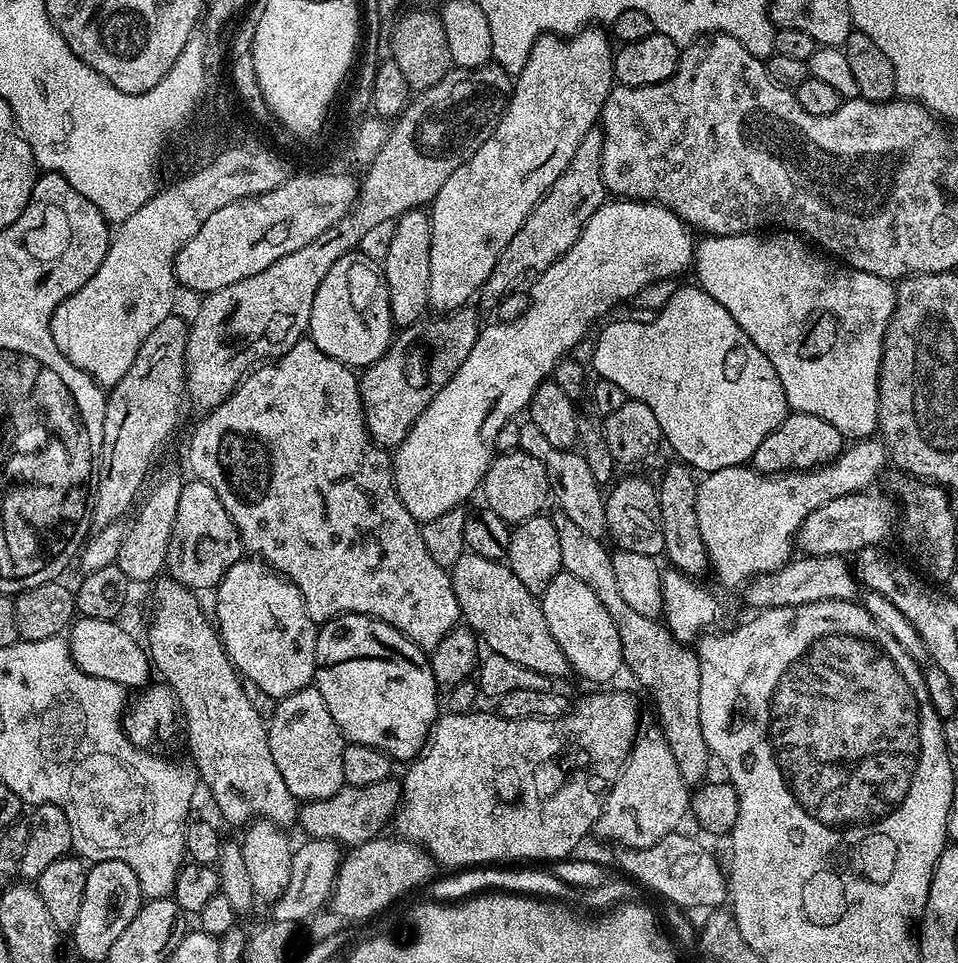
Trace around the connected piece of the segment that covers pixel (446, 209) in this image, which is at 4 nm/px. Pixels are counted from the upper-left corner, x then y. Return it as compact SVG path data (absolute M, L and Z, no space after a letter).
M589 26L584 31L576 32L567 38L553 38L551 35L545 34L536 39L528 55L526 66L515 77L514 87L509 95L502 118L498 122L498 126L494 126L494 134L490 134L490 138L486 138L486 142L482 142L482 146L478 146L474 155L466 162L462 162L462 166L458 166L458 170L454 170L454 174L450 174L450 178L446 178L442 190L438 190L438 194L432 199L430 205L432 237L430 238L429 309L440 314L455 312L456 309L465 307L471 301L468 299L471 296L473 299L484 287L486 278L490 278L490 270L494 270L502 250L506 250L506 246L510 246L510 238L514 238L514 234L518 234L518 230L522 230L522 222L526 222L526 218L534 210L534 206L548 193L548 188L554 186L554 182L558 182L558 178L570 166L570 158L574 158L574 150L578 150L578 142L582 142L582 138L586 138L586 134L591 128L597 127L602 106L606 102L608 93L614 87L613 59L613 41L610 39L609 33L600 26Z

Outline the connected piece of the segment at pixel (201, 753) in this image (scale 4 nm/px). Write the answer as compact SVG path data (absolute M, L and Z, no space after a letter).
M160 578L155 581L152 592L152 621L148 624L146 651L153 669L160 671L159 679L172 689L176 703L182 713L182 724L188 727L188 752L192 755L191 763L199 779L208 787L220 816L228 824L247 826L253 820L269 820L272 824L287 826L297 823L298 801L286 790L274 758L270 758L268 725L265 717L250 706L246 699L244 680L220 641L213 621L204 617L200 604L196 601L197 593L191 588L183 588L177 580Z

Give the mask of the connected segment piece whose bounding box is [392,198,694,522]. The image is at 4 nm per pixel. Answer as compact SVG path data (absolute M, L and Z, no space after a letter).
M612 198L601 204L598 210L594 210L594 214L586 222L586 226L582 230L582 234L578 238L578 242L574 242L574 246L570 246L570 250L566 250L566 254L562 258L558 258L549 268L543 269L533 279L532 284L532 301L528 304L528 309L521 316L516 316L513 320L508 320L505 324L487 324L485 323L480 329L478 338L474 342L474 350L470 350L470 354L466 354L466 362L462 362L462 366L458 366L458 370L454 374L454 378L450 378L450 382L446 382L446 386L442 386L442 390L438 390L438 394L434 394L434 398L430 402L430 406L426 406L426 410L416 419L414 426L406 434L406 438L400 443L399 448L395 449L392 456L392 477L394 478L394 486L398 498L402 502L402 506L406 506L406 510L415 520L421 522L438 518L438 514L446 514L446 510L454 510L461 506L467 505L467 500L472 495L477 495L478 489L481 487L484 475L489 466L491 466L494 457L497 455L494 446L494 438L498 438L498 430L502 430L502 426L506 426L506 422L510 419L519 417L521 413L527 409L528 403L534 398L534 394L538 390L538 386L551 377L552 372L558 366L560 360L565 359L569 355L568 352L584 335L588 332L588 327L599 318L603 312L608 312L615 306L619 300L635 301L640 291L644 287L657 283L659 280L670 280L680 278L684 271L691 269L694 264L694 239L693 233L687 224L675 216L672 211L662 204L649 202L646 200L626 200L623 198Z

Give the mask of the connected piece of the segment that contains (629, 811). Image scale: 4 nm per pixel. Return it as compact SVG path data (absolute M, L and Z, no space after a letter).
M659 730L646 732L637 735L636 745L630 750L623 770L604 800L602 814L596 820L595 835L613 840L620 848L654 846L677 831L684 815L687 817L690 812L690 788L684 783L682 774L678 774L674 754L670 754L664 733Z

